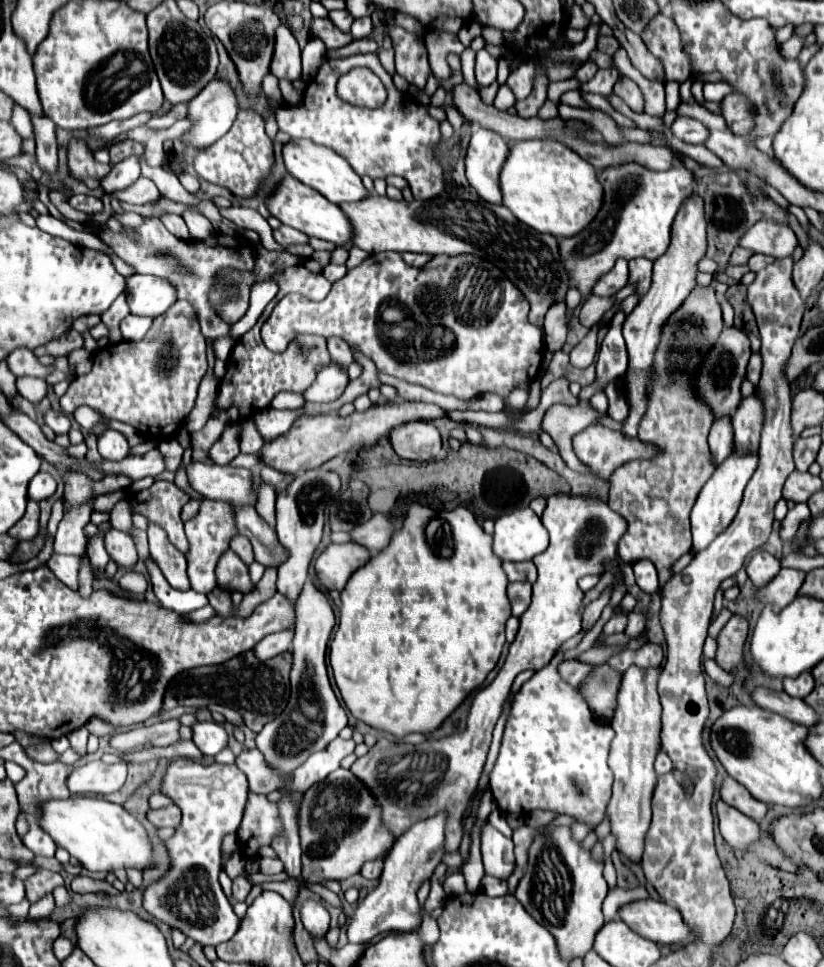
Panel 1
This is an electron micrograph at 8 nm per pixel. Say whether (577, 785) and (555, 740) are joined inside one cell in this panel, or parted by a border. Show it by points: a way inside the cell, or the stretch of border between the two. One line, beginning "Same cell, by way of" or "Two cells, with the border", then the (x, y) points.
Same cell, by way of (579, 774)

